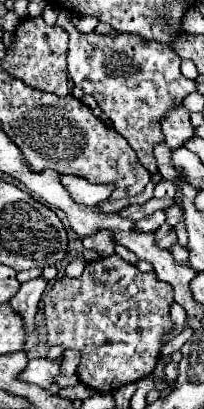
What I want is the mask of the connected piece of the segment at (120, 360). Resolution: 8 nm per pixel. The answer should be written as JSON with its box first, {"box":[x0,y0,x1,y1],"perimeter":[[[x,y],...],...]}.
{"box":[43,255,173,393],"perimeter":[[[111,255],[85,265],[85,271],[77,279],[61,277],[53,283],[51,291],[43,299],[43,315],[47,329],[47,345],[61,345],[63,349],[77,349],[81,361],[77,365],[77,377],[81,383],[95,391],[111,393],[125,383],[139,381],[153,373],[159,359],[163,333],[171,329],[169,305],[173,303],[173,287],[157,279],[155,271],[143,273],[135,265],[123,261],[119,255]]]}

